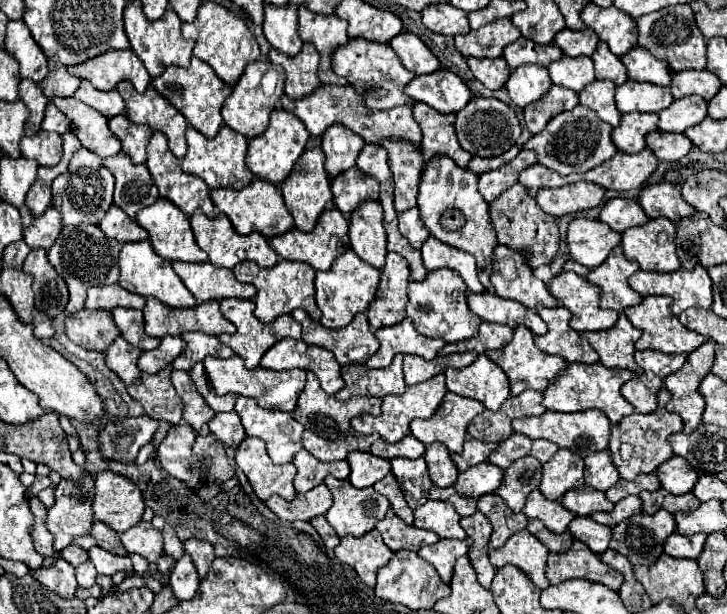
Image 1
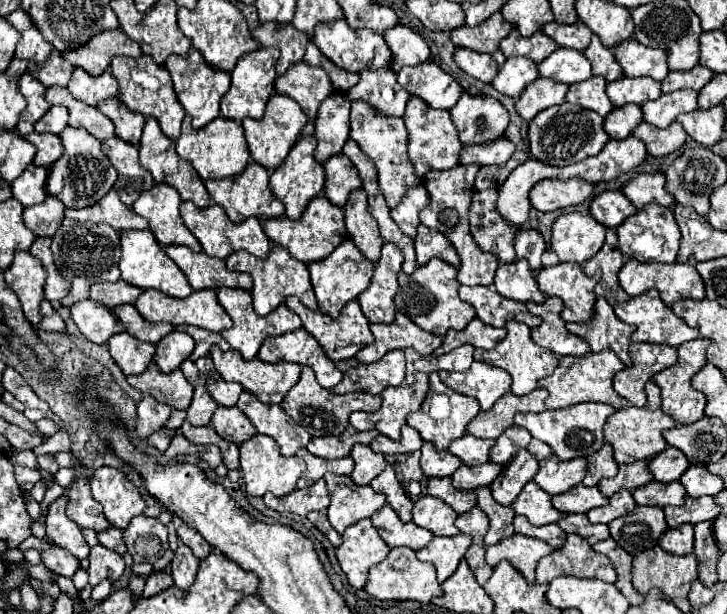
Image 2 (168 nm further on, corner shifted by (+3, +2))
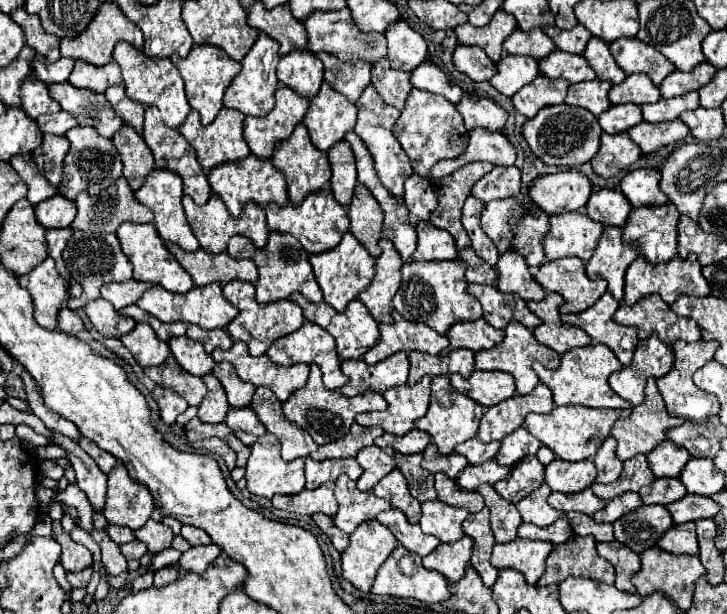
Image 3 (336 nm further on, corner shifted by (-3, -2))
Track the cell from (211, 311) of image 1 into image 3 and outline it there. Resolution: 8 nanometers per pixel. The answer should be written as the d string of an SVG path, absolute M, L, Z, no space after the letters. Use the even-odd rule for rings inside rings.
M210 283L206 287L196 287L184 295L174 295L162 287L152 287L150 291L144 293L144 297L140 297L140 301L136 303L140 309L148 311L150 315L158 317L164 323L172 323L172 321L184 321L184 323L192 323L198 325L202 329L216 329L216 327L226 327L236 315L238 309L234 305L230 305L224 295L222 295L222 287L218 283Z

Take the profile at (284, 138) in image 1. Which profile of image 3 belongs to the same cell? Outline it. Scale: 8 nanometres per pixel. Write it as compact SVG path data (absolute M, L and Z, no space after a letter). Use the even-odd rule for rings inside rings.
M280 87L276 91L276 105L268 115L246 117L244 121L244 139L250 153L260 159L272 159L274 149L304 121L308 107L310 103L298 97L292 89Z

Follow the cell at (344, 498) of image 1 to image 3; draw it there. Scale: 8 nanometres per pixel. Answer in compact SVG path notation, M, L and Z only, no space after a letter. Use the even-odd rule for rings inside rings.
M340 475L336 479L334 495L338 501L338 513L334 515L334 523L340 531L348 535L360 523L376 519L378 513L388 511L392 507L390 501L376 497L372 491L358 491L356 481L352 481L346 475Z

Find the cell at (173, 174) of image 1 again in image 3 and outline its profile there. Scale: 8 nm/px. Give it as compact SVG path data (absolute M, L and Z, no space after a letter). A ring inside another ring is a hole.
M148 107L146 109L146 121L144 121L144 133L142 133L146 145L150 147L152 155L154 155L154 161L156 161L156 169L168 169L168 171L174 171L182 177L184 181L184 195L192 197L194 203L200 203L204 205L208 199L210 199L210 185L208 185L208 177L204 173L204 169L200 167L200 163L196 161L196 153L194 149L184 141L184 137L166 127L160 119L160 113L156 107Z

